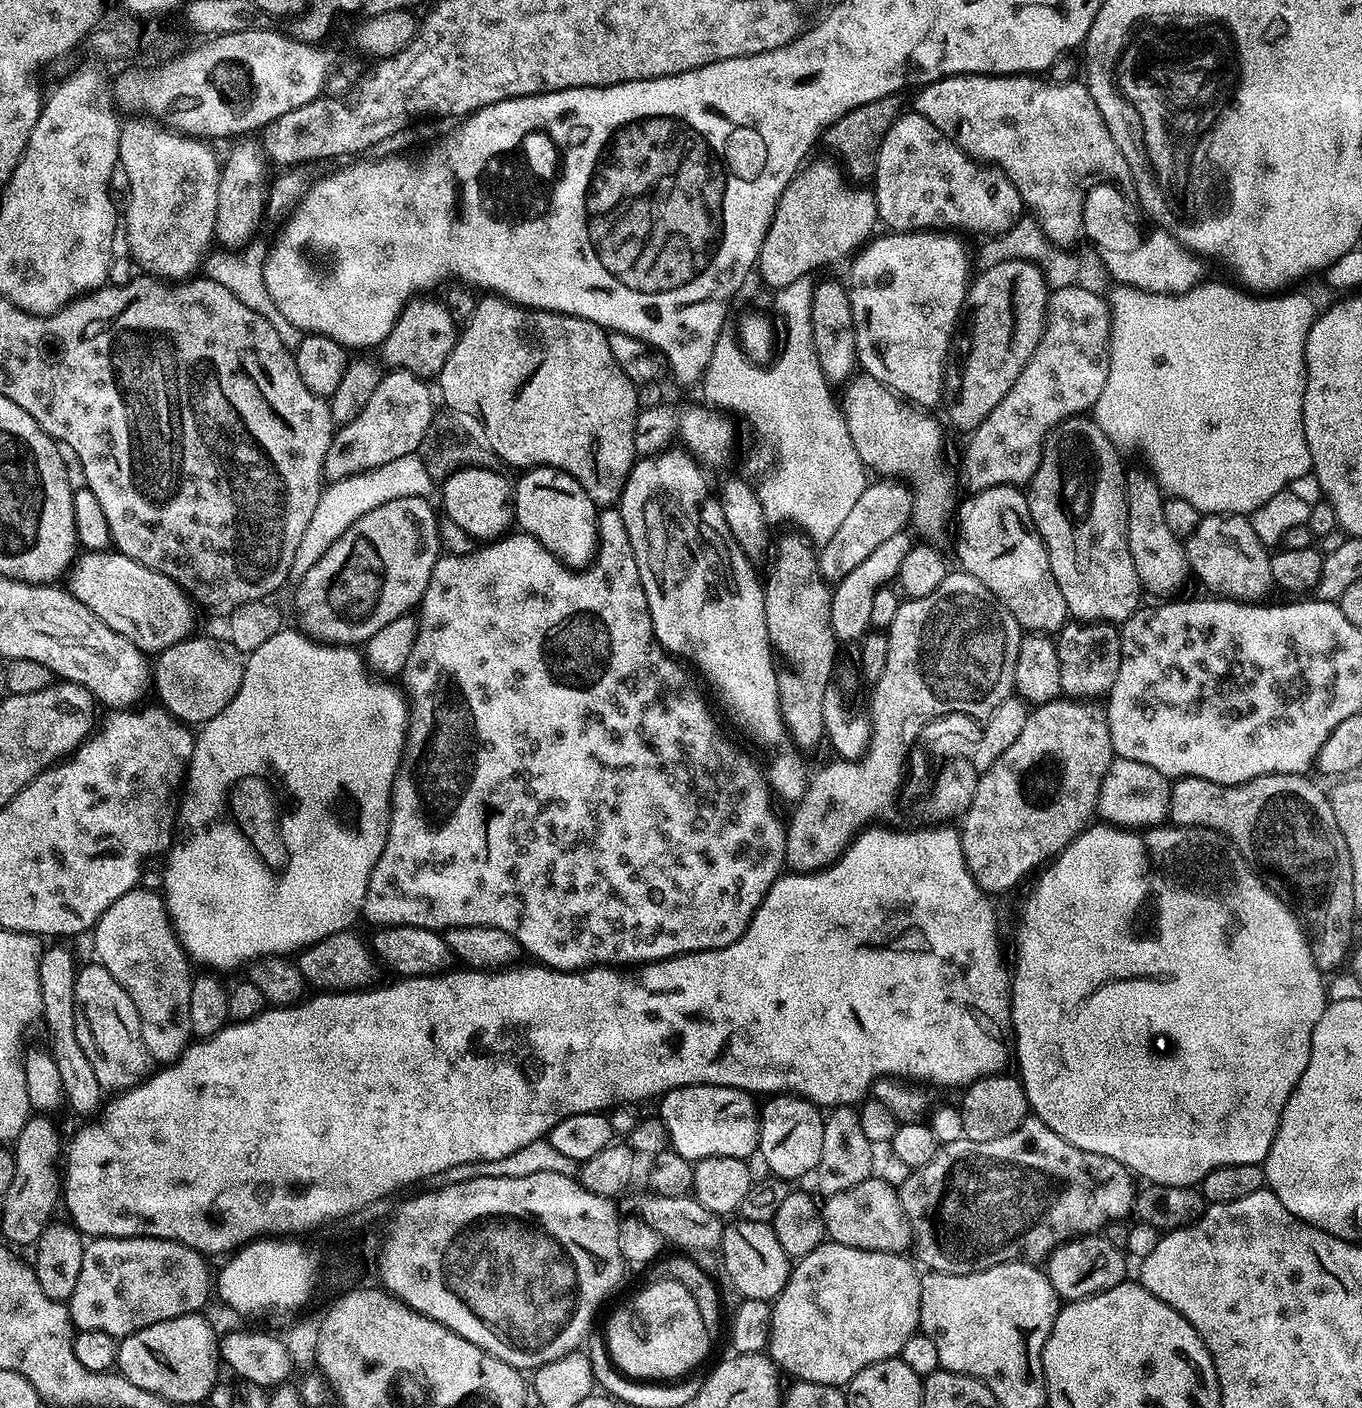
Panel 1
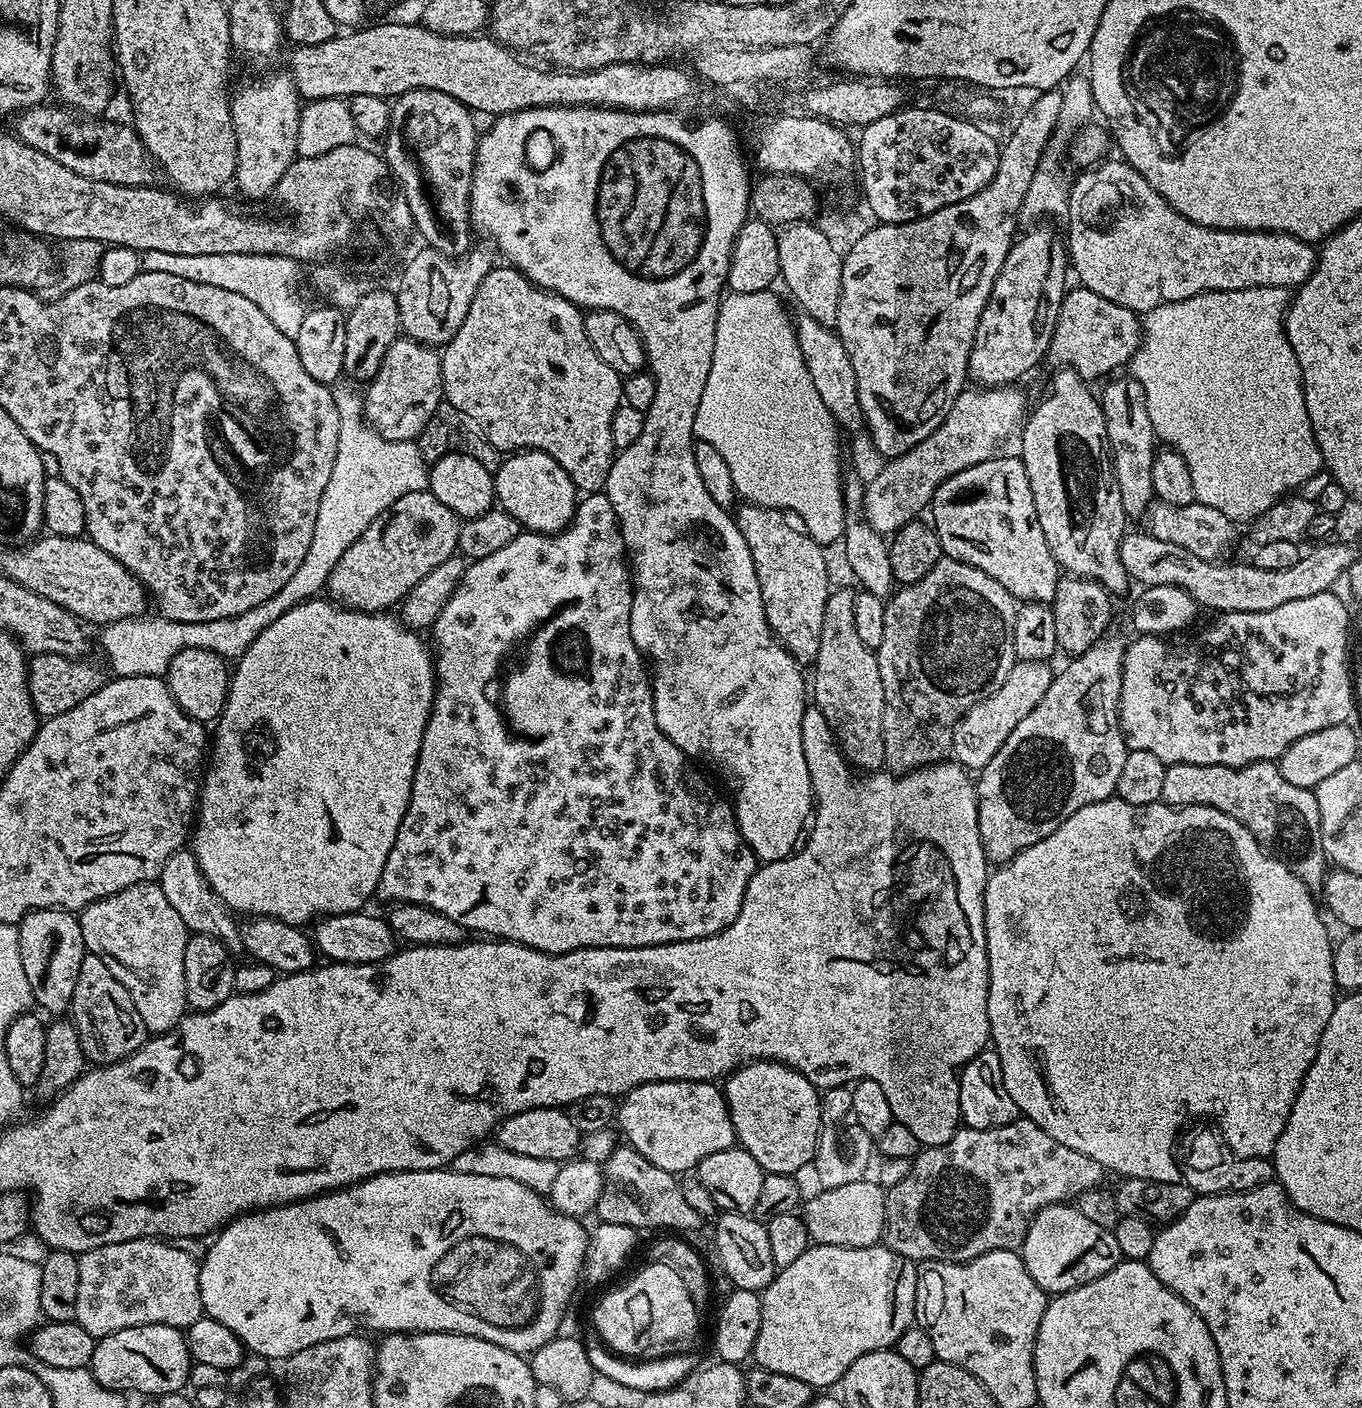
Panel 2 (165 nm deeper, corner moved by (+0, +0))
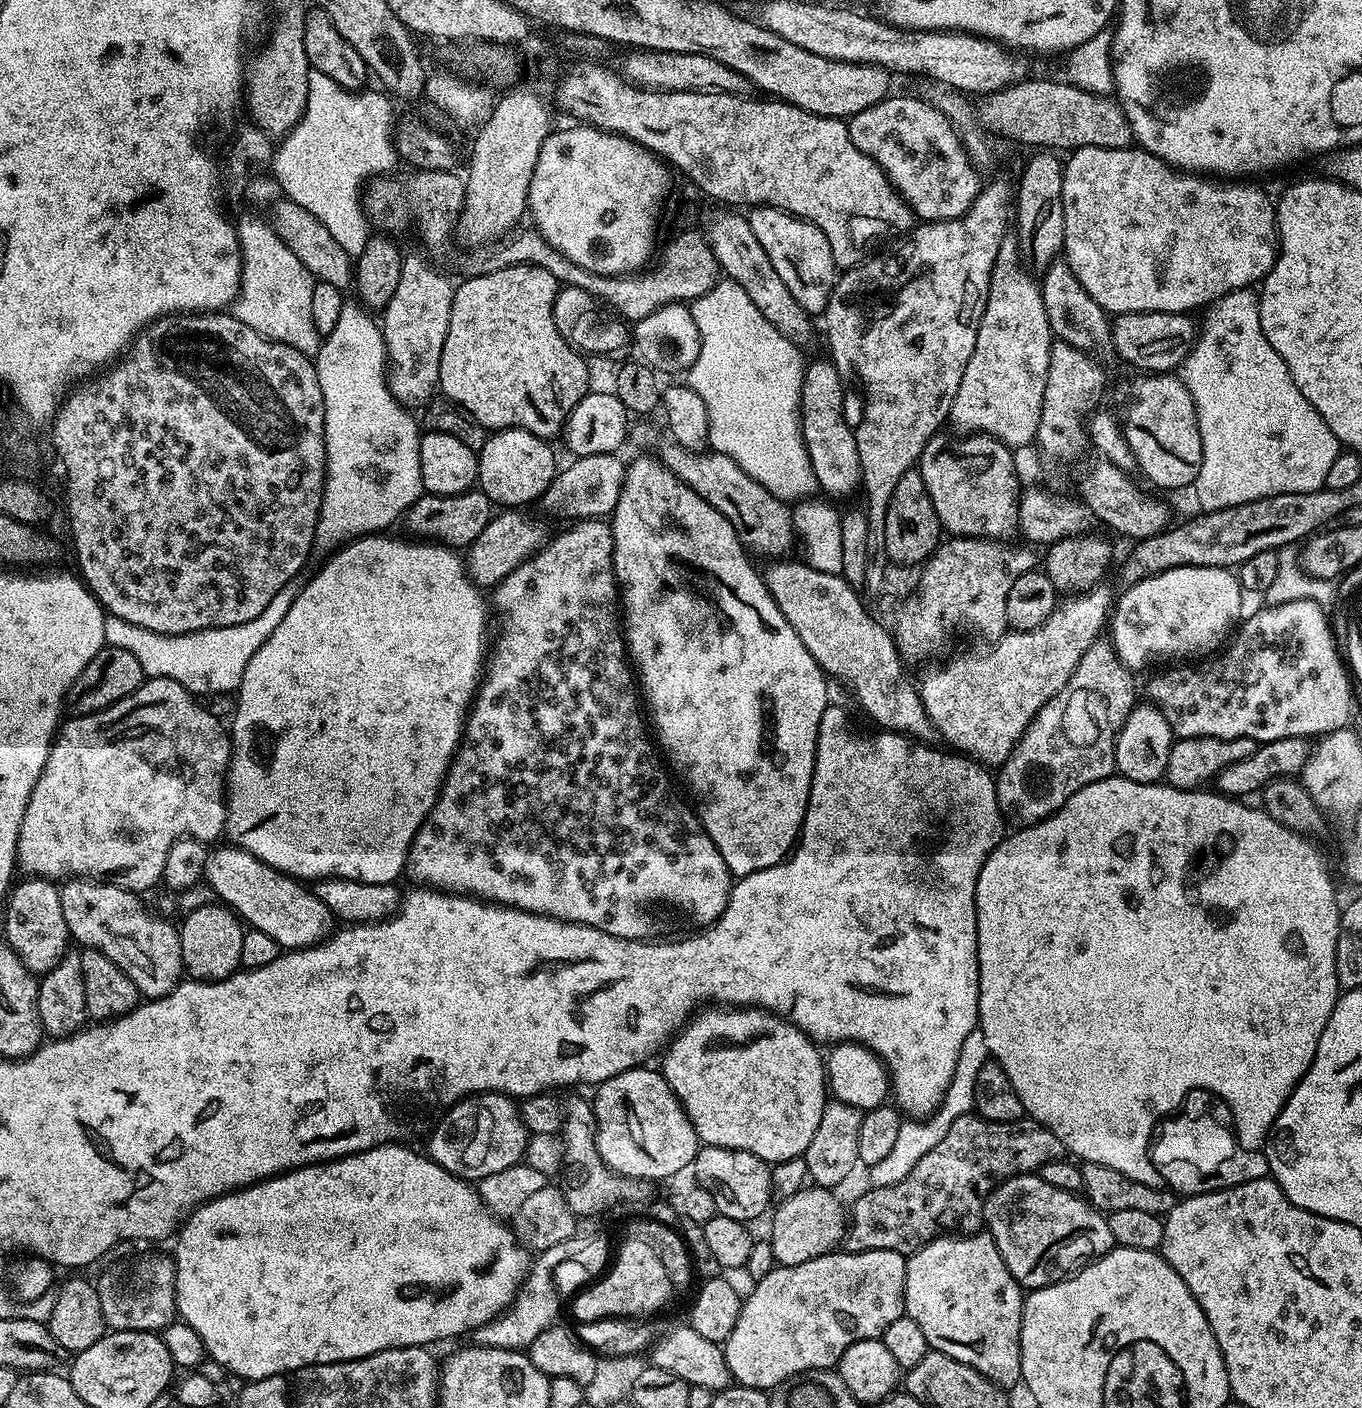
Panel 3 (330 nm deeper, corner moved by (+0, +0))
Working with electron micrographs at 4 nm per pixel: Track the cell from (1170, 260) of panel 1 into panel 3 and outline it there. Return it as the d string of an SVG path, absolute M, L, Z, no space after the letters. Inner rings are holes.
M1139 146L1126 148L1078 148L1064 164L1062 178L1062 206L1064 207L1064 246L1062 256L1068 269L1086 286L1090 298L1102 306L1104 312L1117 316L1122 313L1168 312L1189 313L1194 309L1203 309L1214 300L1220 299L1227 292L1238 288L1256 286L1268 275L1278 255L1278 225L1276 206L1273 197L1268 197L1260 188L1227 188L1227 183L1211 184L1211 179L1197 178L1185 174L1164 163L1154 154L1144 151Z

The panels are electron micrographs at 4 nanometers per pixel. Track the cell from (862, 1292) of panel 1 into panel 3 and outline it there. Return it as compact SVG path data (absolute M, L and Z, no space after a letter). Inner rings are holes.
M837 1250L828 1252L825 1256L810 1258L810 1262L798 1262L798 1266L786 1266L781 1264L770 1270L761 1280L755 1281L751 1286L752 1293L743 1297L738 1314L738 1322L734 1322L734 1330L730 1330L728 1339L724 1341L724 1357L730 1366L735 1383L745 1384L751 1388L763 1388L765 1390L775 1390L781 1384L788 1383L794 1376L801 1376L803 1372L812 1372L816 1368L835 1369L839 1365L842 1354L854 1342L863 1340L878 1340L883 1337L886 1326L894 1322L894 1318L905 1315L904 1310L904 1275L906 1274L906 1258L894 1250L866 1250L865 1252L849 1252L847 1250Z

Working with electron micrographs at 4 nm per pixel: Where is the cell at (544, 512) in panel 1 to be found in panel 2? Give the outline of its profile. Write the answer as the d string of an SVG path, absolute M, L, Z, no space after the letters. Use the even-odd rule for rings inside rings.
M521 450L505 455L494 479L499 507L506 509L519 522L521 529L555 534L571 524L576 514L578 490L570 474L566 474L550 454Z

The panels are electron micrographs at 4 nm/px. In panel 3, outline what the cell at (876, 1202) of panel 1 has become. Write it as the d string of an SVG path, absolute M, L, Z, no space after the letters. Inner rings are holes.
M805 1186L798 1194L777 1203L775 1208L771 1213L770 1239L777 1265L798 1266L798 1262L810 1262L810 1258L837 1251L848 1234L850 1216L844 1201L838 1199L833 1189Z

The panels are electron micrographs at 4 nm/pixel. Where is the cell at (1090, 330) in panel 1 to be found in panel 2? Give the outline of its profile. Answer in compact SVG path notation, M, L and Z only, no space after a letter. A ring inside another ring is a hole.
M1076 286L1076 289L1065 291L1064 293L1064 301L1062 302L1062 306L1060 307L1060 313L1058 314L1058 318L1056 319L1056 325L1054 326L1054 334L1052 335L1052 341L1050 342L1050 346L1048 347L1048 355L1046 357L1047 363L1056 364L1055 367L1057 369L1072 369L1075 371L1085 382L1093 382L1092 380L1096 380L1099 376L1107 377L1109 374L1107 372L1112 372L1115 368L1120 368L1129 363L1131 361L1132 355L1134 355L1137 350L1140 348L1140 338L1142 335L1142 320L1137 313L1133 312L1130 309L1123 308L1122 305L1116 305L1114 302L1110 301L1109 298L1102 297L1101 294L1096 294L1092 290L1083 287Z

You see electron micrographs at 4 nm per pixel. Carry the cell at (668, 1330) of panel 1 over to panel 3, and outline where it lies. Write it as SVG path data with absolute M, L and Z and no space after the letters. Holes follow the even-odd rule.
M641 1240L625 1241L620 1249L615 1249L607 1271L572 1296L573 1321L585 1324L605 1318L648 1318L674 1295L670 1278L666 1278L666 1270L655 1250Z

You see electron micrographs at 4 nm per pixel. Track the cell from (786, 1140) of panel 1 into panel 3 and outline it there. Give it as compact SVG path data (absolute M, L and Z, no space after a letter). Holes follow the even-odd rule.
M736 1006L731 1010L704 1010L690 1023L686 1024L675 1039L667 1045L666 1051L663 1053L663 1056L665 1056L662 1071L666 1082L680 1099L680 1104L686 1110L692 1125L695 1126L701 1145L710 1148L729 1148L730 1150L749 1152L758 1158L762 1158L771 1166L803 1156L807 1147L810 1146L810 1142L813 1141L814 1134L817 1133L822 1110L830 1099L830 1089L826 1083L826 1060L822 1052L820 1056L819 1050L821 1051L817 1041L809 1038L801 1028L795 1028L793 1024L788 1023L787 1019L773 1016L772 1013L764 1011L763 1008Z

